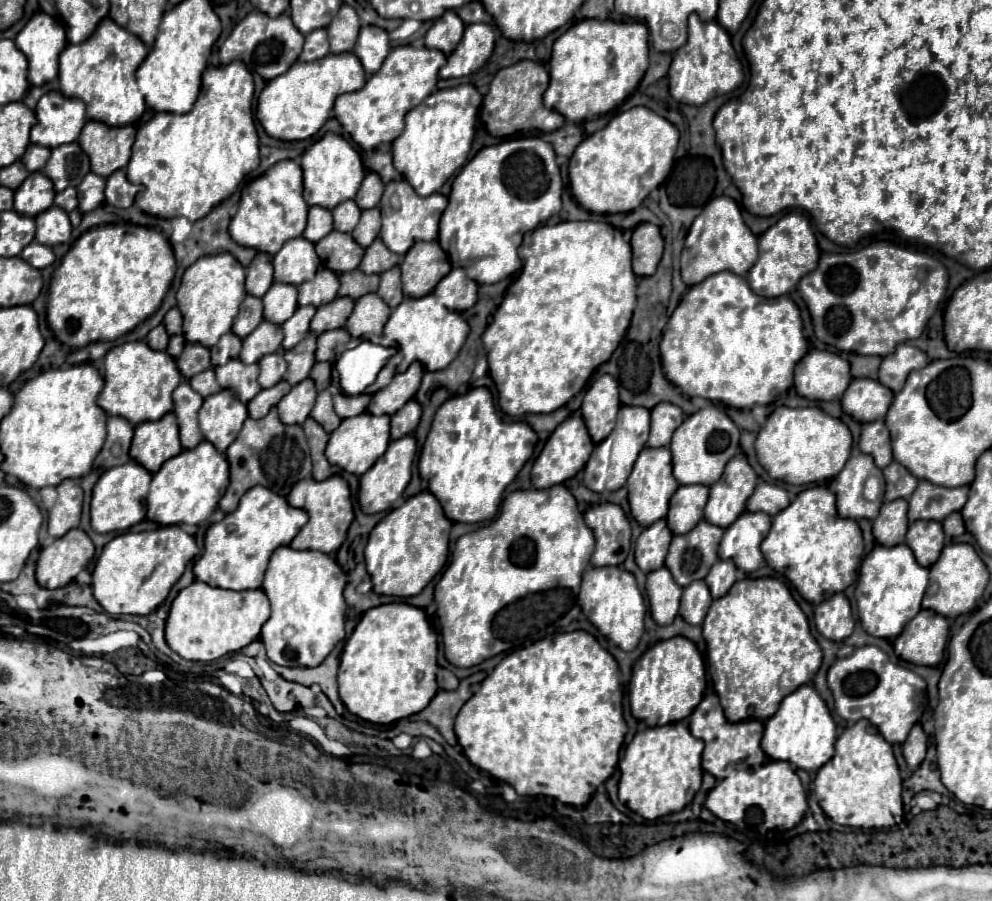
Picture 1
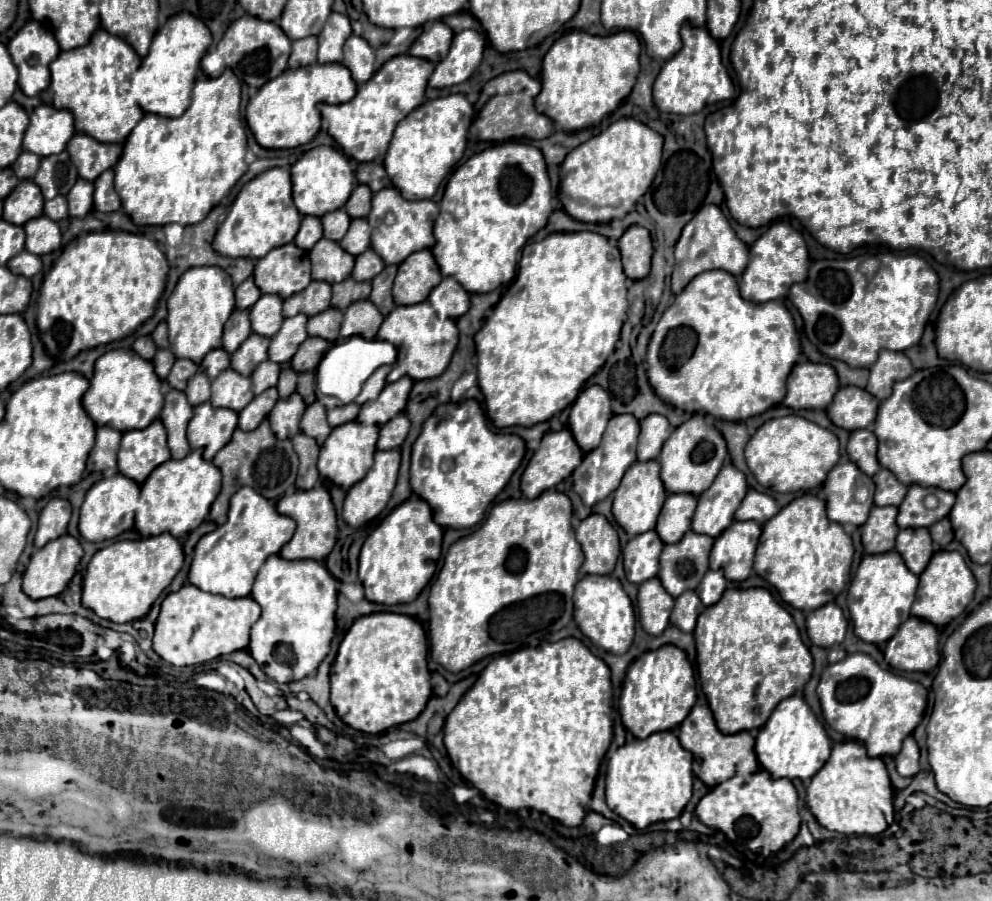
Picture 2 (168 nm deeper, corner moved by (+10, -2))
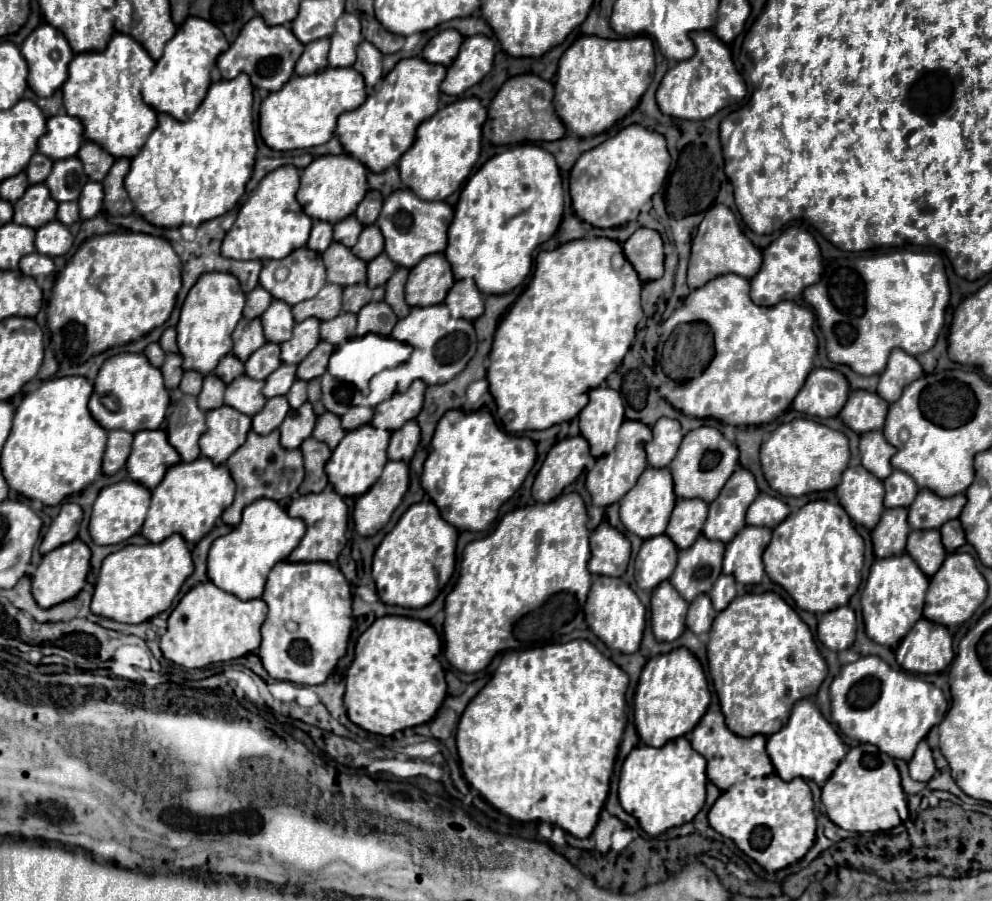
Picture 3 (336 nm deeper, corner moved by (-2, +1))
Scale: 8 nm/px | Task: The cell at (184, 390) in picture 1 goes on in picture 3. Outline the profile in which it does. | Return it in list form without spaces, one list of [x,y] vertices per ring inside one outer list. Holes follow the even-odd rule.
[[[183,395],[183,399],[177,405],[179,409],[185,409],[185,417],[179,411],[173,411],[169,415],[169,443],[177,449],[183,461],[193,461],[199,457],[199,437],[205,431],[205,413],[197,405],[197,397]]]

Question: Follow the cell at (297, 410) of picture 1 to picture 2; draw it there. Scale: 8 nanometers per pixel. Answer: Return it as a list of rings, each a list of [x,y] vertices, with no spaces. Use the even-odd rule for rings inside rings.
[[[295,392],[287,400],[279,400],[275,408],[269,414],[271,430],[277,434],[277,438],[293,438],[293,434],[299,432],[299,422],[305,412],[305,402]]]

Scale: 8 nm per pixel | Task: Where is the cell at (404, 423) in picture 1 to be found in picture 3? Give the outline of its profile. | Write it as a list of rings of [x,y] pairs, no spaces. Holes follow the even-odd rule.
[[[413,419],[405,423],[405,427],[391,433],[387,455],[389,459],[405,459],[405,463],[409,463],[417,449],[417,443],[419,443],[419,425]]]

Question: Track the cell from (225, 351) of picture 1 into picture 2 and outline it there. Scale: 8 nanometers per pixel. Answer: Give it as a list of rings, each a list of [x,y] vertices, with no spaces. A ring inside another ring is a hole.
[[[223,348],[211,350],[211,352],[203,358],[203,362],[201,362],[201,366],[199,366],[199,370],[209,376],[209,380],[217,378],[217,374],[219,374],[221,370],[227,370],[227,368],[229,368],[229,354],[227,354]]]

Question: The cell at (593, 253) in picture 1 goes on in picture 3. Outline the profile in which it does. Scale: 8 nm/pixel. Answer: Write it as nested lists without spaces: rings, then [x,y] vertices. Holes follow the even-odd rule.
[[[595,237],[595,239],[577,239],[577,241],[569,241],[569,243],[563,243],[559,245],[557,249],[553,251],[541,251],[535,259],[535,273],[533,273],[533,279],[529,281],[527,289],[523,291],[523,295],[509,307],[509,311],[505,313],[505,317],[501,319],[497,331],[495,331],[495,339],[493,339],[493,349],[489,353],[489,371],[487,371],[487,381],[489,381],[489,391],[491,395],[495,397],[495,403],[497,403],[497,415],[503,423],[503,429],[509,431],[509,433],[519,433],[519,431],[529,431],[529,429],[549,429],[551,425],[557,425],[557,423],[563,423],[563,421],[571,421],[583,407],[585,403],[589,401],[589,391],[591,389],[599,387],[605,377],[609,373],[613,373],[625,353],[629,351],[631,343],[633,343],[633,337],[635,337],[635,329],[637,329],[637,323],[641,321],[643,317],[643,309],[641,309],[641,279],[639,275],[635,273],[633,265],[629,263],[623,253],[622,245],[613,241],[613,239],[607,239],[607,237]]]

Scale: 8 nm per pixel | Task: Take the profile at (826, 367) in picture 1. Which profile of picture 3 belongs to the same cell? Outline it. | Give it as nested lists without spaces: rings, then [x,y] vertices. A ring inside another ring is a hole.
[[[813,369],[793,399],[793,409],[813,417],[833,417],[845,405],[849,383],[837,369]]]

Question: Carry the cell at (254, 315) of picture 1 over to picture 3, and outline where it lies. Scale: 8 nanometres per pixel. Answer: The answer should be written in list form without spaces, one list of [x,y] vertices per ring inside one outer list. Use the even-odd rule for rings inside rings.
[[[243,317],[233,331],[233,353],[241,361],[245,361],[263,343],[265,343],[265,335],[263,335],[263,327],[261,327],[261,319]]]

